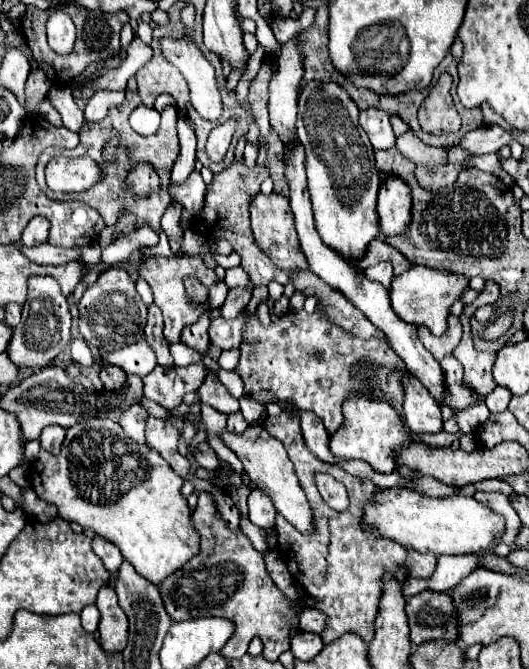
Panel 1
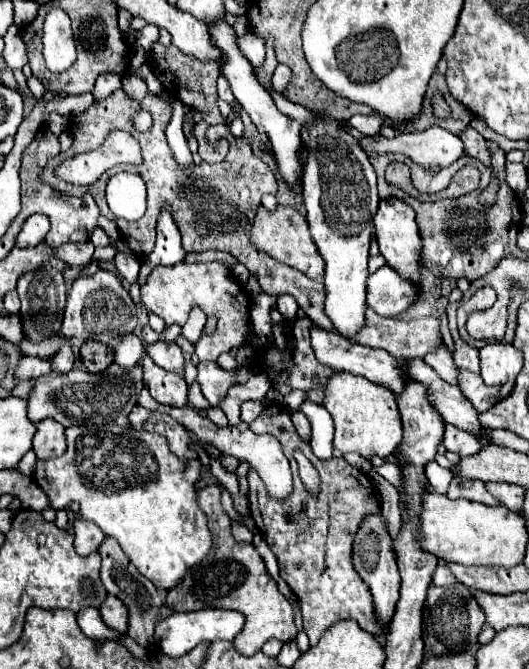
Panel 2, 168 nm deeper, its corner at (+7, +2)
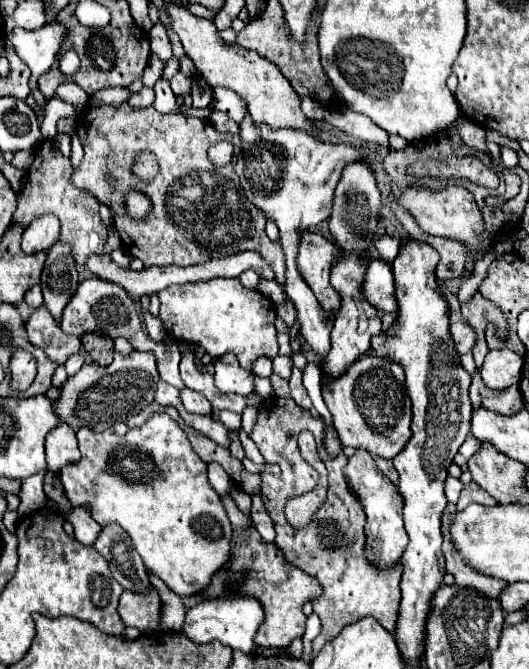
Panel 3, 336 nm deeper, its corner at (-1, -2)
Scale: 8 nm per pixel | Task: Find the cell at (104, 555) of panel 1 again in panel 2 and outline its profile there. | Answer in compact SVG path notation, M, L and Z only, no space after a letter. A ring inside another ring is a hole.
M82 518L74 520L74 534L76 534L74 548L82 556L86 556L90 552L96 552L100 542L104 540L104 532L96 524L92 524L88 520L82 520Z

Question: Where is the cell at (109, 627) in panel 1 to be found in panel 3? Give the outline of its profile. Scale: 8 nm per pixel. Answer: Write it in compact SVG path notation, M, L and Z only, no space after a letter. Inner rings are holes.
M154 588L148 590L146 594L124 592L120 596L118 614L126 626L134 626L140 632L154 632L160 622L158 608L160 608L160 598Z

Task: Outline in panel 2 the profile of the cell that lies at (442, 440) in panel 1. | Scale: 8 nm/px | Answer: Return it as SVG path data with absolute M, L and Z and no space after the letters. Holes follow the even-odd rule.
M336 372L328 378L324 386L324 404L322 404L334 420L336 434L334 434L334 448L342 454L358 452L364 458L390 456L398 444L402 442L402 422L396 404L396 394L386 390L386 386L378 386L362 376Z

